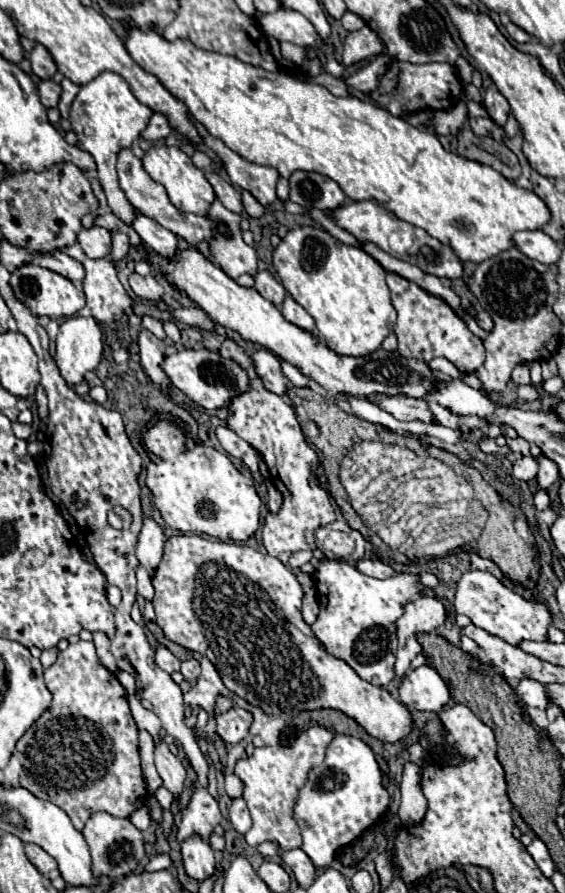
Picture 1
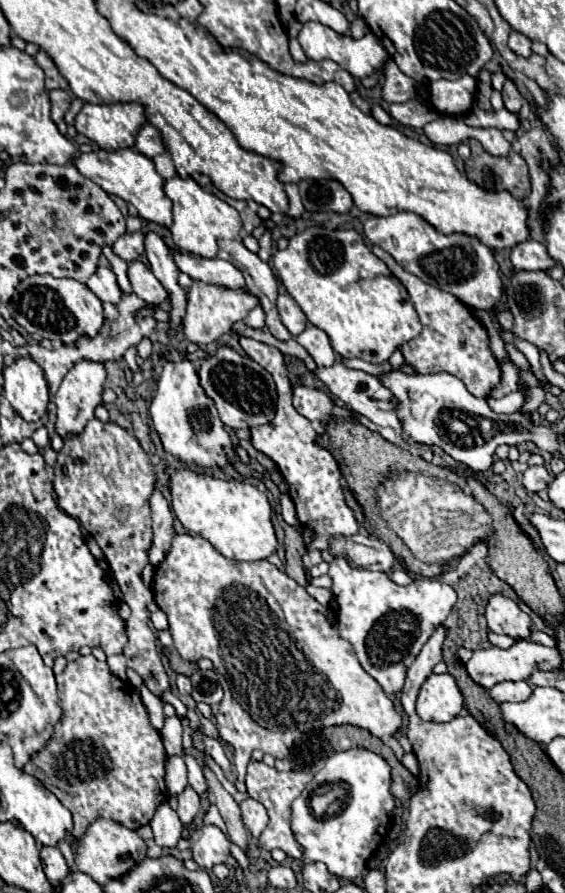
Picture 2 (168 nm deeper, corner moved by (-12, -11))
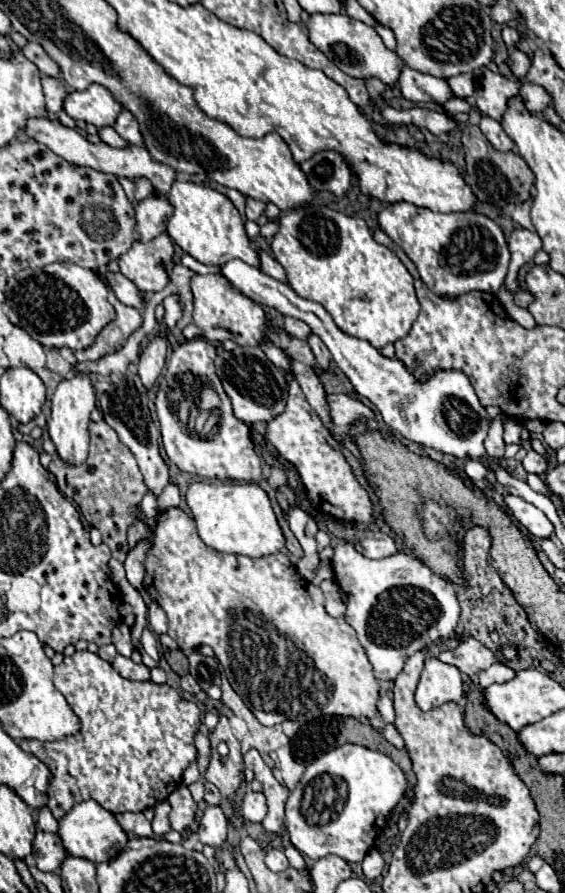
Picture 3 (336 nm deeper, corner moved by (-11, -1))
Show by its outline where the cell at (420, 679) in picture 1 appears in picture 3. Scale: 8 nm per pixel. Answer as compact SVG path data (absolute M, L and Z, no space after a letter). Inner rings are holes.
M428 658L416 688L416 704L426 712L446 702L460 702L462 696L464 684L460 670L440 662L438 658Z

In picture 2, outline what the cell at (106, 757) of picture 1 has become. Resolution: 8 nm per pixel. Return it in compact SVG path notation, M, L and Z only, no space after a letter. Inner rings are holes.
M89 654L79 656L77 660L67 664L63 674L57 676L57 690L59 690L59 704L63 708L61 722L55 726L55 732L51 740L43 746L43 750L31 756L31 762L47 776L41 778L41 782L73 814L71 834L75 838L83 836L87 826L99 816L115 820L131 830L149 824L157 806L169 798L165 786L167 754L163 738L151 726L147 708L143 706L137 688L119 680L115 674L111 674L107 662L99 662L93 654Z

